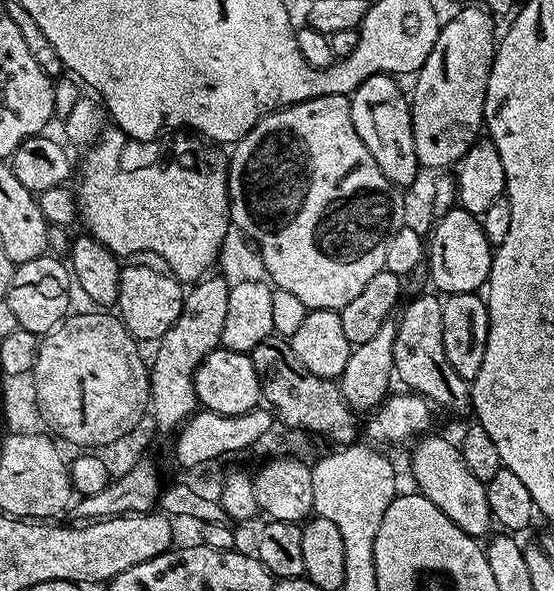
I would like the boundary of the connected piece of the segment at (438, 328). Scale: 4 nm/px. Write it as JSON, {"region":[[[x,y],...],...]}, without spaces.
{"region":[[[428,292],[429,294],[421,294],[418,298],[413,298],[409,303],[406,301],[404,303],[403,309],[400,311],[401,318],[397,322],[397,335],[395,336],[395,360],[393,361],[393,369],[395,371],[396,381],[399,383],[402,382],[404,389],[406,391],[412,392],[414,394],[420,394],[422,399],[426,403],[434,402],[441,410],[446,410],[449,414],[469,414],[473,408],[473,396],[471,393],[470,383],[467,383],[463,380],[463,376],[459,376],[459,372],[455,372],[455,368],[451,368],[451,363],[447,360],[447,352],[443,352],[443,308],[441,307],[442,299],[438,297],[436,293]]]}

